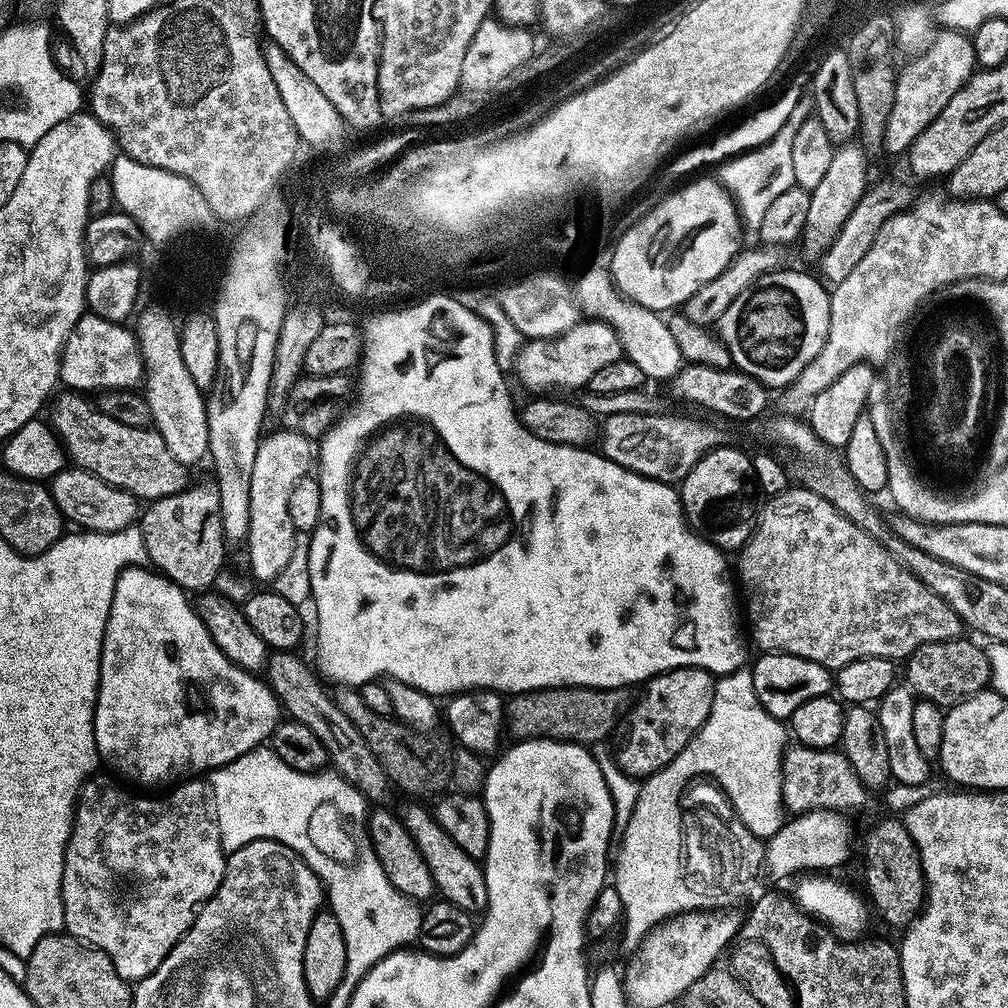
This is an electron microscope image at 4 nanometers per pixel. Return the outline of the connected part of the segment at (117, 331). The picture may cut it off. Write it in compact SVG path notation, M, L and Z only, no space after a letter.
M95 314L81 315L80 321L73 326L72 331L64 339L64 347L60 350L60 380L68 383L72 390L79 390L81 393L90 394L95 388L100 390L132 390L141 383L142 361L140 350L136 343L135 335L127 332L124 324L111 324L109 320Z

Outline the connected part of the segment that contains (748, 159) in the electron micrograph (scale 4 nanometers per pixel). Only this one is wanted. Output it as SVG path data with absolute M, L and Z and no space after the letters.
M801 102L794 114L790 114L786 126L782 126L782 130L778 130L778 134L774 134L770 142L766 142L761 148L753 148L750 152L741 152L739 156L733 156L731 160L719 165L718 179L732 193L745 225L759 225L770 202L774 202L774 198L794 187L794 138L809 116L809 105L807 108L807 103Z

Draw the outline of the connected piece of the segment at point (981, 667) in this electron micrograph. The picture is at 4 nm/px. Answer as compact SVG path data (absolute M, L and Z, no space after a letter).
M967 638L923 644L915 648L907 660L909 680L907 683L911 691L917 697L931 700L933 704L951 705L953 702L964 700L967 696L973 696L975 692L985 691L990 684L985 649L971 644Z

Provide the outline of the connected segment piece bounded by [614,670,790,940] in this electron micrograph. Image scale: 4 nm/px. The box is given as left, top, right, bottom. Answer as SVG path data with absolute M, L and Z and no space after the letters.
M737 670L729 672L721 675L719 679L716 680L714 702L710 706L710 714L706 718L706 722L702 727L700 727L695 738L690 741L690 743L687 744L680 753L677 754L674 758L674 762L667 764L661 772L656 772L653 776L647 777L647 779L639 785L640 793L636 799L634 810L623 821L624 833L622 833L621 836L619 833L618 836L618 844L620 840L620 849L618 849L617 852L615 849L614 852L614 885L618 894L621 895L621 901L624 904L622 936L632 936L632 940L636 940L636 936L647 936L649 932L657 927L657 925L668 920L666 915L664 915L664 912L668 912L671 917L676 916L674 911L672 911L672 908L676 908L676 896L664 896L664 876L668 876L668 880L673 880L674 878L678 878L680 876L675 872L675 869L681 863L682 842L684 838L683 818L681 816L682 806L680 806L680 795L683 794L684 787L686 787L687 784L695 778L695 776L713 776L713 778L720 783L721 790L728 795L728 800L732 803L733 810L736 811L736 815L734 815L735 819L748 827L757 836L757 838L767 842L777 831L779 831L781 825L784 824L786 820L786 809L782 801L784 799L784 753L789 747L789 744L790 732L786 727L785 721L774 719L774 717L762 706L762 702L758 702L758 694L754 694L754 678L752 677L751 671Z

